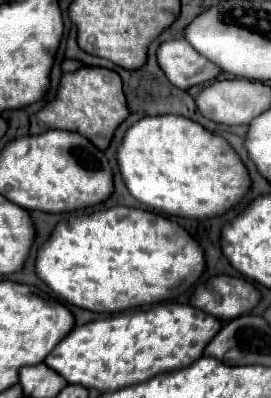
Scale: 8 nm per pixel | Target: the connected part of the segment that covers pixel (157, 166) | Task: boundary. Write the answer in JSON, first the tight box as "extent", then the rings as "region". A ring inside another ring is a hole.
{"extent":[117,115,251,219],"region":[[[181,115],[143,117],[137,121],[125,133],[117,159],[131,195],[149,209],[175,217],[211,219],[223,215],[251,189],[249,171],[227,139]]]}

